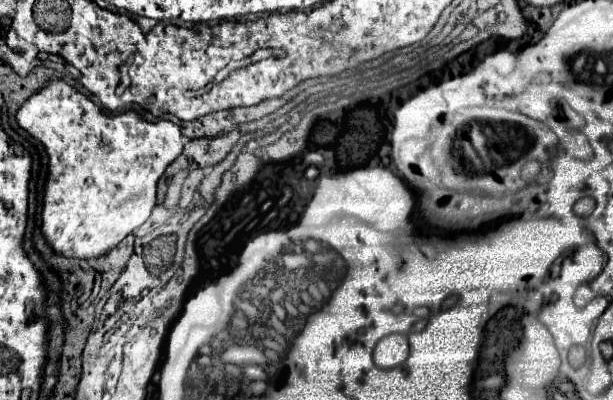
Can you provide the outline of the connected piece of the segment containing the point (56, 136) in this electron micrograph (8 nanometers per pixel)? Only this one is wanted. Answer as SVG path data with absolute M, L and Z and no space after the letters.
M50 80L38 94L34 94L32 98L28 98L20 110L18 110L18 124L32 134L36 140L40 140L48 152L50 158L50 176L46 180L46 194L44 194L44 210L42 210L42 234L46 236L48 244L62 256L76 256L76 258L92 258L92 256L100 256L106 254L108 250L112 250L112 246L116 246L122 238L126 238L130 232L136 232L150 216L152 208L156 206L156 184L160 180L160 176L164 174L164 170L182 154L182 134L180 128L168 120L160 120L160 122L146 122L142 120L136 112L126 112L126 114L116 114L116 116L106 116L98 110L98 106L86 98L84 94L80 94L78 90L74 90L70 84L62 82L62 80Z

